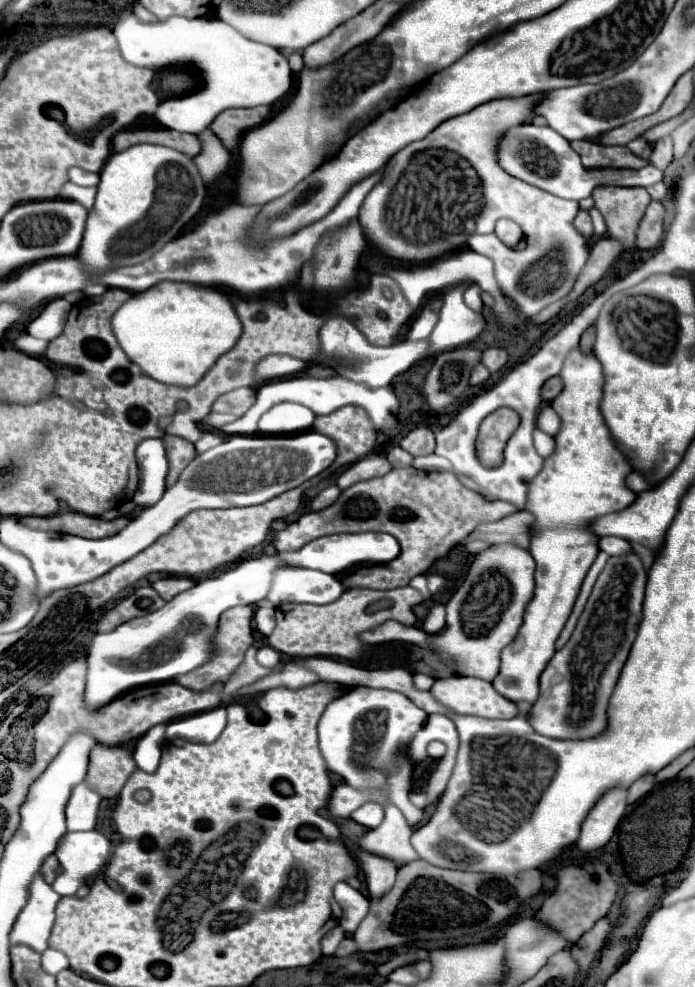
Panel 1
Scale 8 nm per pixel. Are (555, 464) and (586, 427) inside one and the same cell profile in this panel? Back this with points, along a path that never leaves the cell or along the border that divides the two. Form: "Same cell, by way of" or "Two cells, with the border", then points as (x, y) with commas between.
Same cell, by way of (580, 472), (588, 441)

